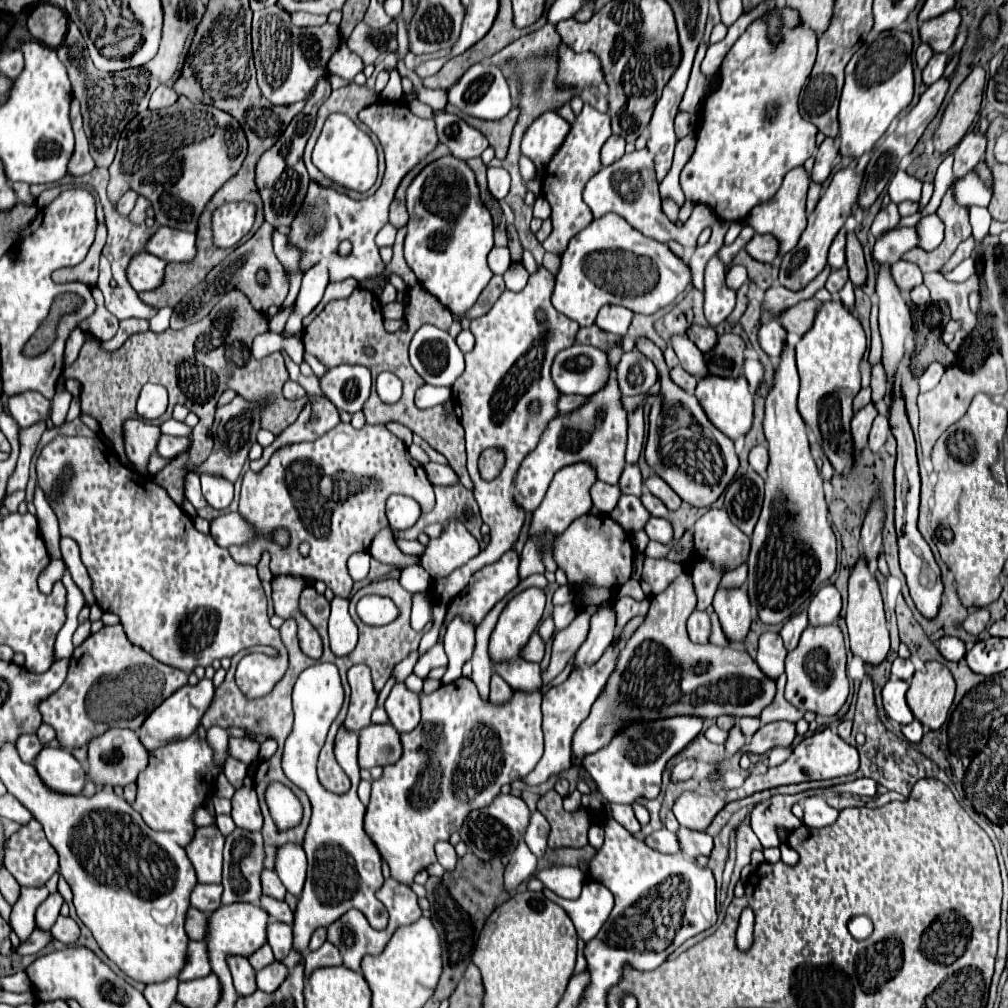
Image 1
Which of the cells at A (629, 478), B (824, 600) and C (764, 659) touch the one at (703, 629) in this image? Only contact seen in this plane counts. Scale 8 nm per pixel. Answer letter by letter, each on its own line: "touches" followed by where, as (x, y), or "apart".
A: apart
B: apart
C: apart

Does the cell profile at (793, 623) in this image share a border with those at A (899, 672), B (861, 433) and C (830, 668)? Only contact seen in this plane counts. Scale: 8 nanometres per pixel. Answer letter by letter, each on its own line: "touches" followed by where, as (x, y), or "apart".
A: apart
B: apart
C: touches (799, 639)

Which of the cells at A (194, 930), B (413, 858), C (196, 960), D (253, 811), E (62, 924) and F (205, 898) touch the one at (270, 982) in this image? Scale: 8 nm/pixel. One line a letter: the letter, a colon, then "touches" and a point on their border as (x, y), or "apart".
A: apart
B: apart
C: apart
D: apart
E: apart
F: apart

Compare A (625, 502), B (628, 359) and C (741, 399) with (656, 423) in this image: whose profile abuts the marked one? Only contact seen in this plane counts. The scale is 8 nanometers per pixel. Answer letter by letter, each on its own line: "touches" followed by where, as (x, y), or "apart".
A: apart
B: touches (650, 359)
C: touches (711, 421)

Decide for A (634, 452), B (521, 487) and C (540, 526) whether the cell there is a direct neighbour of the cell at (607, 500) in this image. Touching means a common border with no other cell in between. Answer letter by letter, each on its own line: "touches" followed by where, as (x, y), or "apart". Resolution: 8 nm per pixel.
A: apart
B: touches (606, 482)
C: touches (589, 493)

